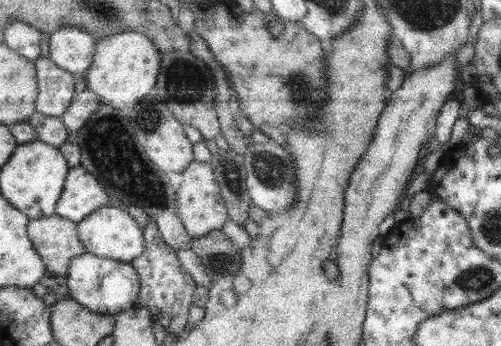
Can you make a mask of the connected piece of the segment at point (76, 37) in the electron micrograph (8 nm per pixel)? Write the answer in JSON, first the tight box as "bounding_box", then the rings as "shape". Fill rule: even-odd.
{"bounding_box":[50,27,98,76],"shape":[[[64,27],[50,38],[51,59],[62,69],[80,76],[94,64],[98,39],[80,27]]]}

